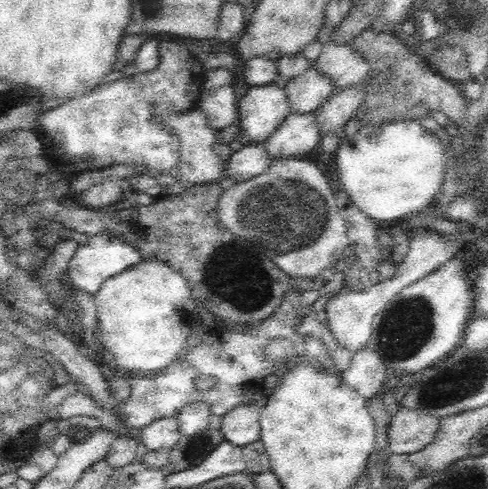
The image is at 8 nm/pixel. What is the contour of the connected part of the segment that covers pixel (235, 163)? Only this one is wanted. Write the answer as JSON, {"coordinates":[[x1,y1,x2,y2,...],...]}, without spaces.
{"coordinates":[[244,143,242,149,234,151,225,161,223,176,240,182,250,180,262,174,272,159,262,143]]}

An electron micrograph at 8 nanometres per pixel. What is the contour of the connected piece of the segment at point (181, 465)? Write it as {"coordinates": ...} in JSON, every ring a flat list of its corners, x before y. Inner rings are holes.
{"coordinates":[[210,427,193,435,181,435,178,442,169,449,168,465,174,467,174,471,198,467,222,441,222,433]]}

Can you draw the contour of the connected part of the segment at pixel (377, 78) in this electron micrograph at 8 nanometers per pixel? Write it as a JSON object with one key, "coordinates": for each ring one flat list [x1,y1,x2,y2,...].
{"coordinates":[[366,29,357,34,350,45,369,64,368,76,364,80,366,96,354,114,362,124,382,126,390,122,418,121,422,116,430,116,432,110,444,112,457,125,464,120,469,100,435,71,431,60,415,54,406,42,400,42,399,34]]}

